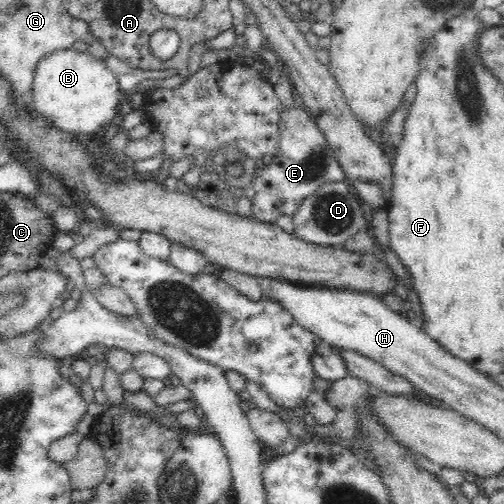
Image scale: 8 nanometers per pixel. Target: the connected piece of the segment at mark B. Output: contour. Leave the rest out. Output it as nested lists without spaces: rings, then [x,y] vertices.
[[[70,46],[44,54],[35,65],[28,94],[31,97],[30,108],[36,115],[44,117],[60,131],[73,135],[95,134],[102,126],[118,121],[121,106],[118,80],[103,61]]]

